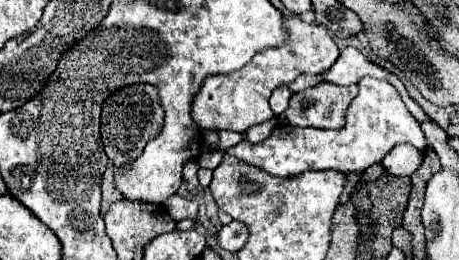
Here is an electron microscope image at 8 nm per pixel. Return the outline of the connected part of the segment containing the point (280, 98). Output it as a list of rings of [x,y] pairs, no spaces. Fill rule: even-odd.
[[[279,86],[279,88],[271,94],[271,100],[269,100],[271,110],[273,110],[275,114],[285,112],[285,108],[289,106],[289,98],[291,98],[291,90],[289,90],[287,86]]]

